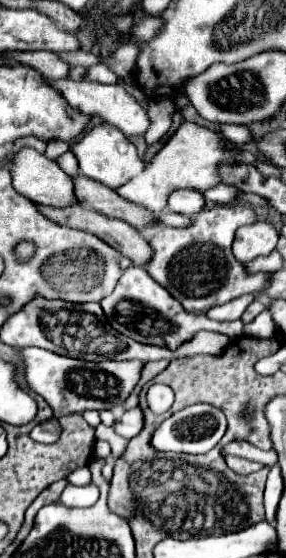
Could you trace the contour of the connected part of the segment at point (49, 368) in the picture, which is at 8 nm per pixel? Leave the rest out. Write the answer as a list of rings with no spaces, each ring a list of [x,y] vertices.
[[[27,347],[21,351],[25,361],[25,379],[29,387],[39,393],[57,417],[83,413],[89,409],[111,409],[115,405],[123,405],[131,395],[133,387],[141,377],[143,363],[141,361],[103,361],[103,363],[87,363],[71,357],[61,357],[45,349]]]

